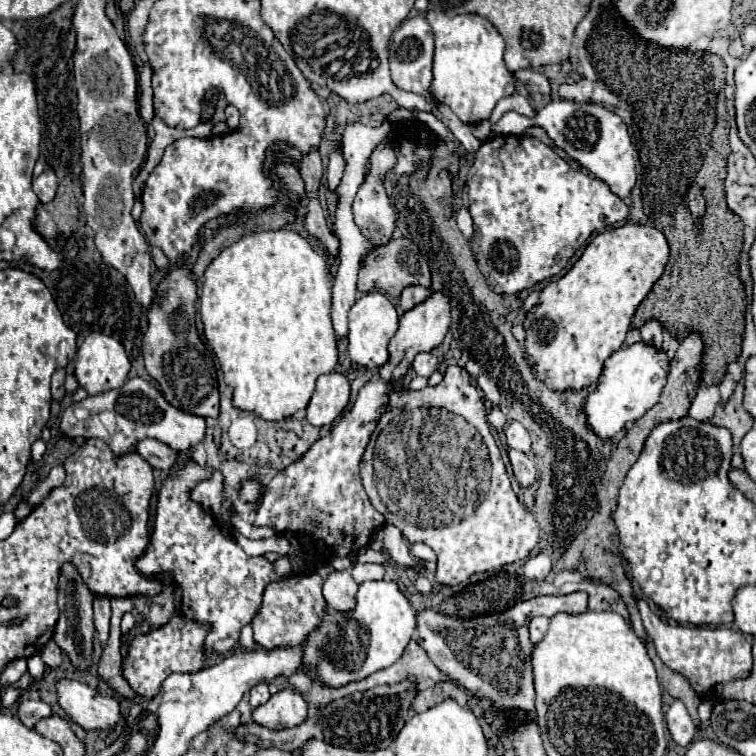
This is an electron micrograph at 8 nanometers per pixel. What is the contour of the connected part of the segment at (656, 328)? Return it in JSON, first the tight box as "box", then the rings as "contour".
{"box":[640,320,666,350],"contour":[[[656,320],[646,322],[646,324],[642,326],[640,332],[642,332],[642,342],[644,342],[644,344],[654,346],[656,350],[662,348],[662,342],[664,342],[664,334],[666,334],[666,330],[660,326],[660,322],[656,322]]]}

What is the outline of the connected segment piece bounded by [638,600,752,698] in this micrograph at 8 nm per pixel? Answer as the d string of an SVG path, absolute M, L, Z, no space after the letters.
M638 600L638 610L642 614L644 628L652 638L660 660L682 674L698 698L708 698L716 684L726 684L730 680L744 680L752 672L752 644L732 628L702 628L702 626L674 626L662 622L644 600Z

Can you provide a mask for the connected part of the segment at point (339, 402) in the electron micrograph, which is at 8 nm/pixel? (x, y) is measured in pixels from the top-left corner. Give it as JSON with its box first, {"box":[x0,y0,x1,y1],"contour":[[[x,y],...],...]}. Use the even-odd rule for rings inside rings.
{"box":[306,374,350,426],"contour":[[[322,374],[316,380],[316,390],[306,406],[306,420],[312,426],[332,424],[350,400],[350,382],[342,374]]]}

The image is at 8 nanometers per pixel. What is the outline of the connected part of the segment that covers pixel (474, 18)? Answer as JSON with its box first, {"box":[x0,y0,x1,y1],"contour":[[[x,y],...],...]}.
{"box":[426,10,516,124],"contour":[[[430,10],[426,20],[432,26],[436,52],[434,52],[434,80],[430,94],[438,96],[440,104],[446,104],[462,122],[476,124],[488,120],[498,100],[510,96],[516,90],[512,72],[506,70],[502,54],[504,40],[498,30],[478,14],[446,16],[444,12]]]}

